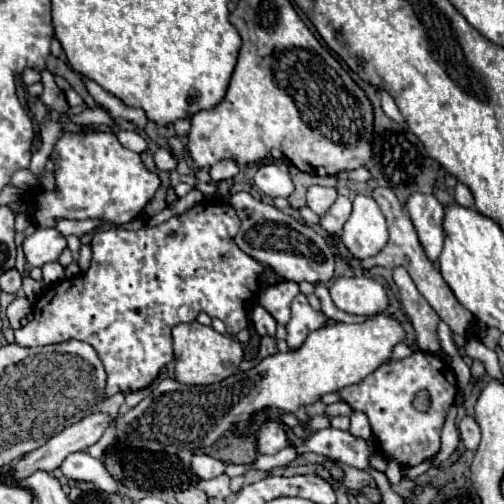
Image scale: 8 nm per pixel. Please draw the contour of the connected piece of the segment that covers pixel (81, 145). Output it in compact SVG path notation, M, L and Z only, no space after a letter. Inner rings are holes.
M64 133L58 143L54 145L54 165L56 165L56 189L52 191L40 191L36 199L36 225L38 227L54 227L56 219L96 219L102 217L114 225L124 225L132 219L136 219L146 203L154 197L154 193L160 187L160 179L156 173L150 173L142 161L140 155L122 147L120 141L112 133Z

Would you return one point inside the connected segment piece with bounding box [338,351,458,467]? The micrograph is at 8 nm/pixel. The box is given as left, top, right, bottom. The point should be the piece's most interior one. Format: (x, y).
(385, 397)

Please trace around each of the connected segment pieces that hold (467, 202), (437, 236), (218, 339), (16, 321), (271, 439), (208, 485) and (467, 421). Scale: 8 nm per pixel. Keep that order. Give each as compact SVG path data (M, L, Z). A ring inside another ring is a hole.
M458 183L456 185L456 203L462 205L462 207L474 207L474 197L470 193L470 189L464 185L464 183Z
M412 193L406 199L406 211L416 227L426 257L436 263L442 251L442 203L434 195Z
M198 321L180 323L172 329L174 355L176 355L176 381L186 385L212 385L238 371L242 361L242 345L232 335L222 335L212 327L200 325Z
M20 291L20 293L14 297L14 301L8 305L6 313L8 313L10 325L14 327L14 330L19 329L21 327L20 319L30 313L30 301L26 299L26 295L24 295L22 291Z
M266 419L256 431L254 445L256 445L258 455L274 455L280 449L288 447L290 439L288 439L282 423L278 423L276 419Z
M220 475L210 481L196 481L194 487L204 491L212 499L226 499L230 495L230 479L226 475Z
M466 415L460 421L460 437L464 439L466 449L476 449L478 447L478 443L480 443L480 427L478 427L474 417Z

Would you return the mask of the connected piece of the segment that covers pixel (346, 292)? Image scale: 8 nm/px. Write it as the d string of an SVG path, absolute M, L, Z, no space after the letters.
M364 275L334 279L330 295L338 309L352 315L376 315L388 307L384 285Z

